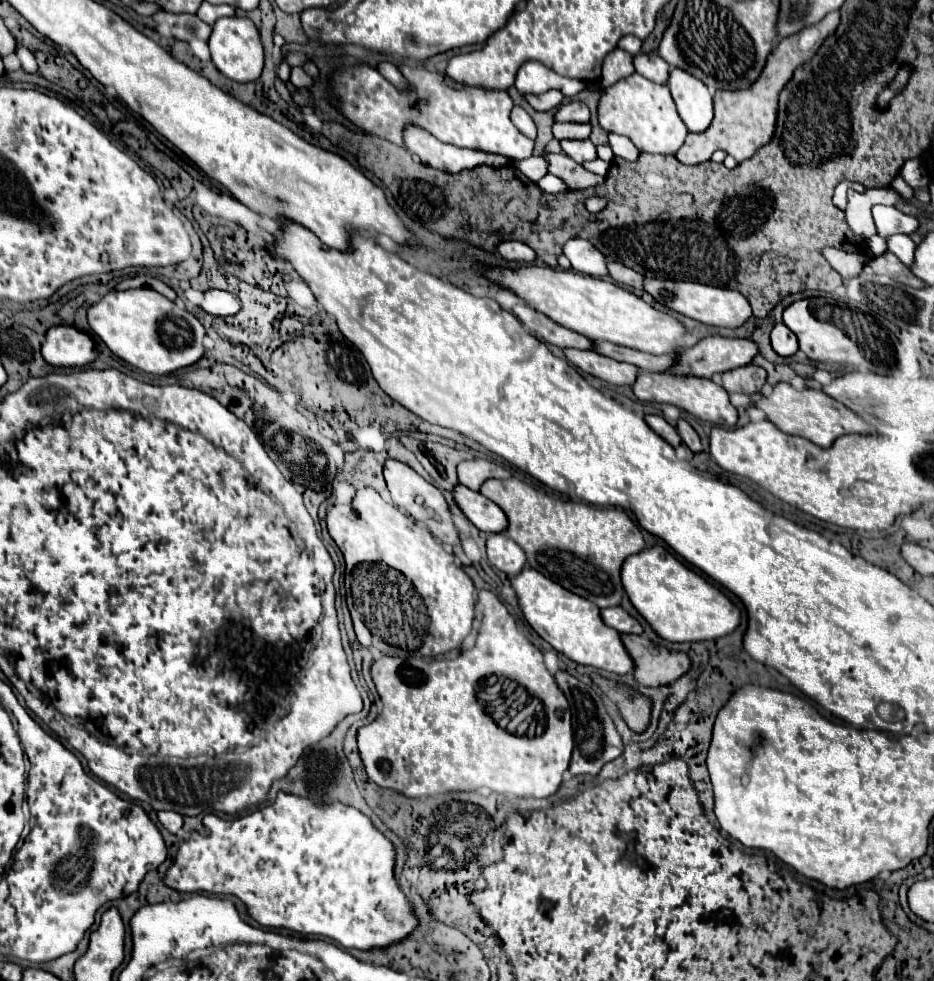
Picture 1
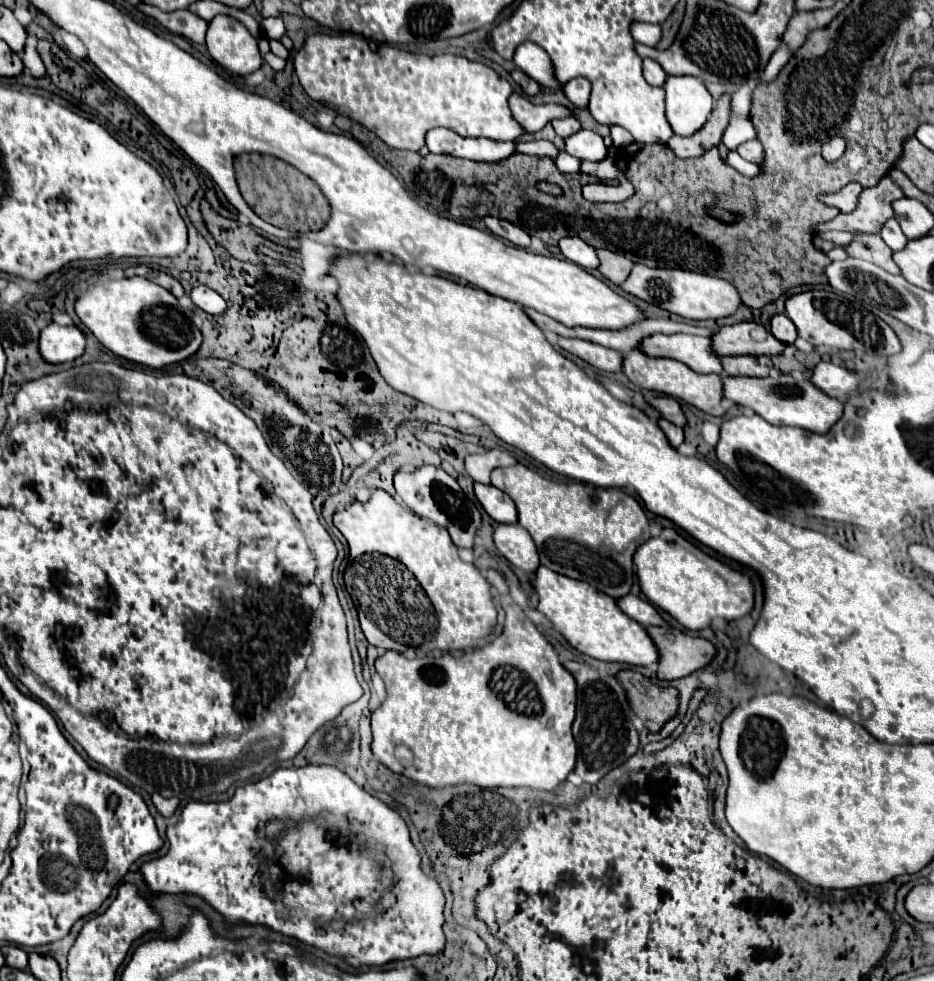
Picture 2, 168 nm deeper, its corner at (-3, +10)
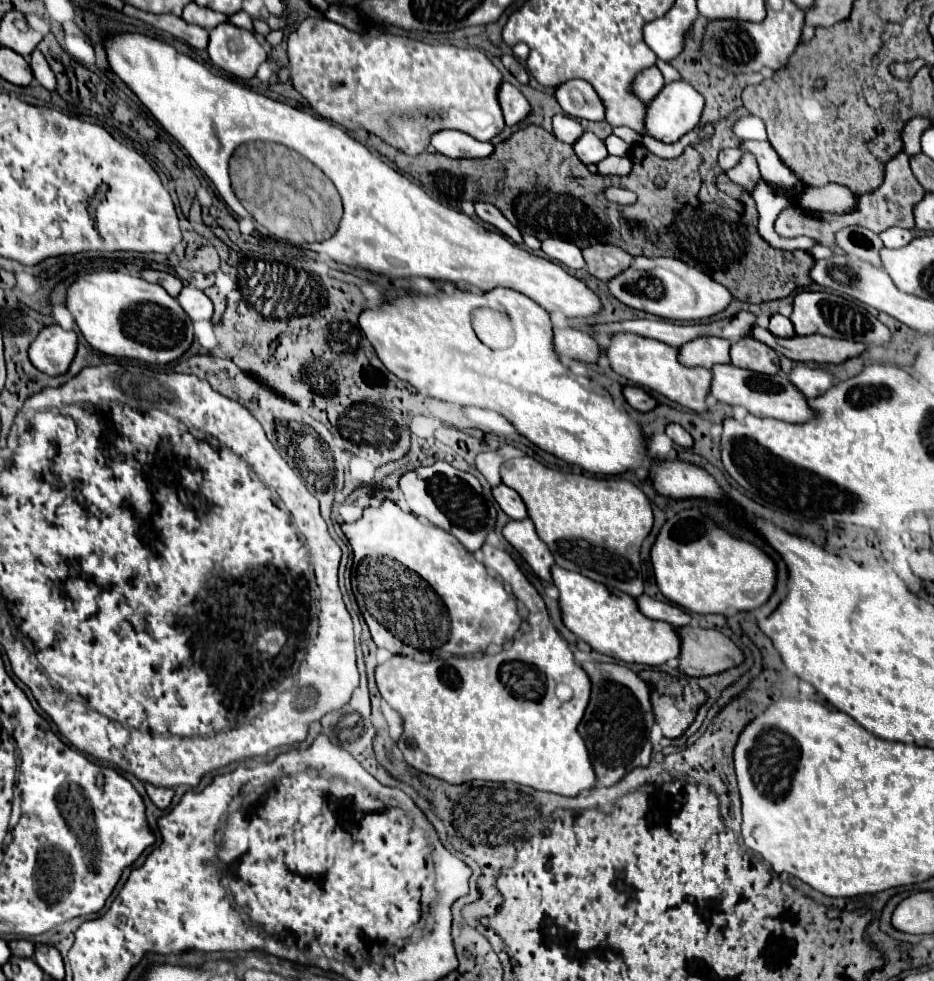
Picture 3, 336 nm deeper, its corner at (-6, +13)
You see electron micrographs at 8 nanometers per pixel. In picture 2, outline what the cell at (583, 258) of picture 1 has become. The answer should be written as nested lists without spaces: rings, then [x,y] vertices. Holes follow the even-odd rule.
[[[561,238],[557,248],[565,260],[569,260],[581,268],[585,268],[585,270],[597,268],[595,248],[591,248],[587,242],[581,242],[581,238]]]

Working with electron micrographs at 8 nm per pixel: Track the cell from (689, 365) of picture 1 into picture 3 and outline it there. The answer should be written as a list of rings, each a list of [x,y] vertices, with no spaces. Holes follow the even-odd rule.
[[[754,325],[750,335],[760,343],[772,347],[776,353],[792,359],[792,361],[814,361],[814,363],[842,363],[848,357],[860,355],[864,351],[864,343],[844,341],[844,339],[830,339],[824,335],[808,335],[808,337],[790,337],[780,339],[774,337],[768,329]]]

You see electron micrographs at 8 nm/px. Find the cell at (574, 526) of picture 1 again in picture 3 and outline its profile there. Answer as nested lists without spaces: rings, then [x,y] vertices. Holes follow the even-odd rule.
[[[532,457],[504,461],[500,475],[502,483],[522,497],[538,537],[548,545],[558,567],[586,575],[630,597],[642,595],[640,547],[652,529],[654,515],[646,495],[632,481],[560,473]]]

